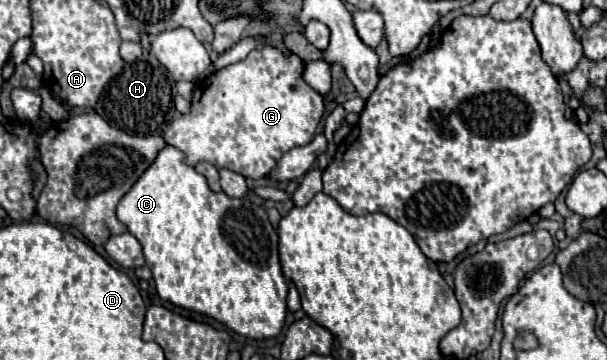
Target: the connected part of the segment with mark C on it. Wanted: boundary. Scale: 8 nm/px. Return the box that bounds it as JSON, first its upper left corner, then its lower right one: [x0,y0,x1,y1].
[117,146,287,338]

